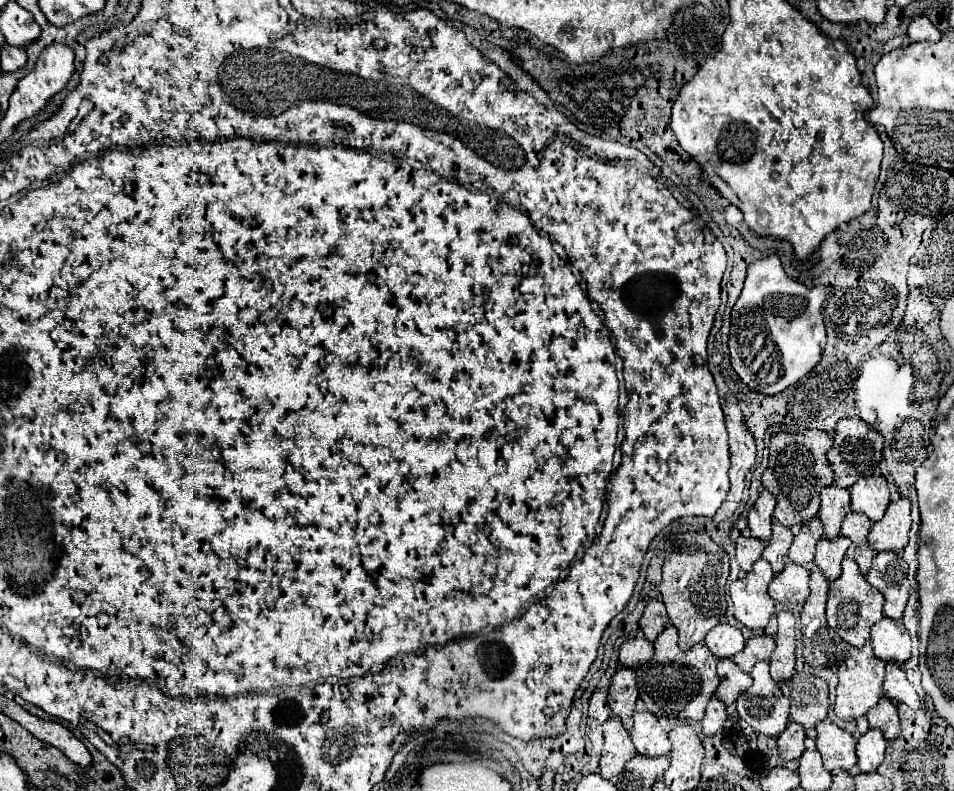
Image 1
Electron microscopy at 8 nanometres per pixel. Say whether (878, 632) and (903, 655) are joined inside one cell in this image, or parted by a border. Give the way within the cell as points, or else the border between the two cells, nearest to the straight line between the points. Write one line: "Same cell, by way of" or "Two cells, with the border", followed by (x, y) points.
Same cell, by way of (891, 643)

